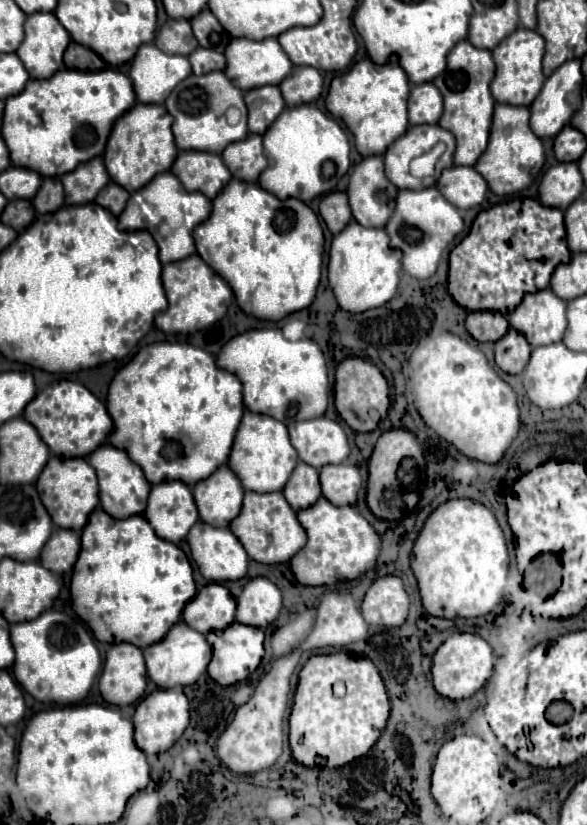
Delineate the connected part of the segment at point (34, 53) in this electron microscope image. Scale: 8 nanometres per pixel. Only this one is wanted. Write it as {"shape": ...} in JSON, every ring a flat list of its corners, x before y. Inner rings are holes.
{"shape":[[35,13,25,21,25,39,17,55,33,79,49,79,63,67,63,53,69,41,67,29,53,13]]}

